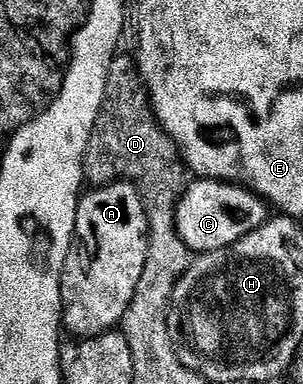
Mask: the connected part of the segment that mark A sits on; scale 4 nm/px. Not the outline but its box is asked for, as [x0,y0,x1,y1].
[62,181,150,339]

